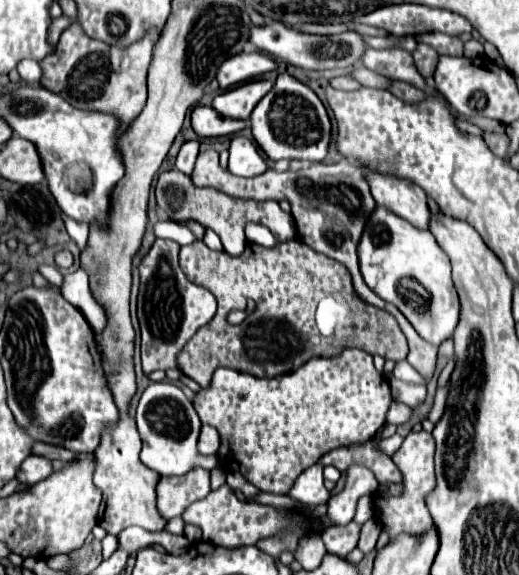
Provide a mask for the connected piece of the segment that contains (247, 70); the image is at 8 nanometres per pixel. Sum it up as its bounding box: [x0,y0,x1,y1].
[218,52,278,90]

